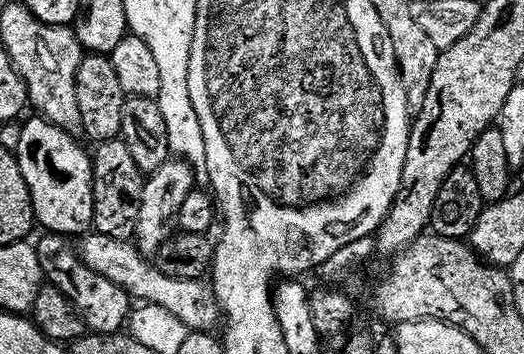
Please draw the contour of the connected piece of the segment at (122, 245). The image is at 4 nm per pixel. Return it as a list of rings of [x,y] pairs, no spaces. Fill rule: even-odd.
[[[94,231],[82,234],[78,241],[79,258],[93,271],[97,271],[97,275],[105,275],[105,279],[121,286],[132,298],[140,297],[140,302],[160,304],[173,315],[177,315],[177,318],[191,331],[211,331],[216,328],[215,324],[216,326],[220,324],[221,314],[219,304],[215,302],[215,290],[206,280],[198,277],[165,275],[144,257],[131,241],[113,239],[109,235],[101,235]]]

